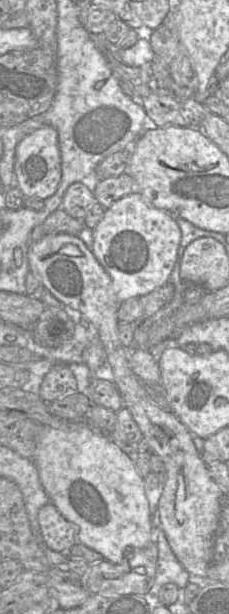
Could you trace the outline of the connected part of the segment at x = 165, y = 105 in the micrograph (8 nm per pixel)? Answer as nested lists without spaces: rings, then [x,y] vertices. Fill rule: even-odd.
[[[151,92],[149,95],[142,97],[141,101],[147,116],[157,127],[168,125],[188,126],[181,115],[181,102],[171,95]]]

